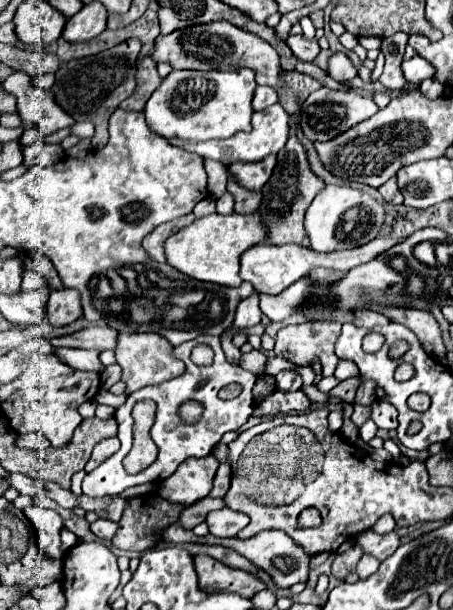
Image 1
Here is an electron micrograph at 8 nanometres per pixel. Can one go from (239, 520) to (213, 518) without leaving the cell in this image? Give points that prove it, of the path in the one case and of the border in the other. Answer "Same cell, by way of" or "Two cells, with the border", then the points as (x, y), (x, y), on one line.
Same cell, by way of (226, 517)

